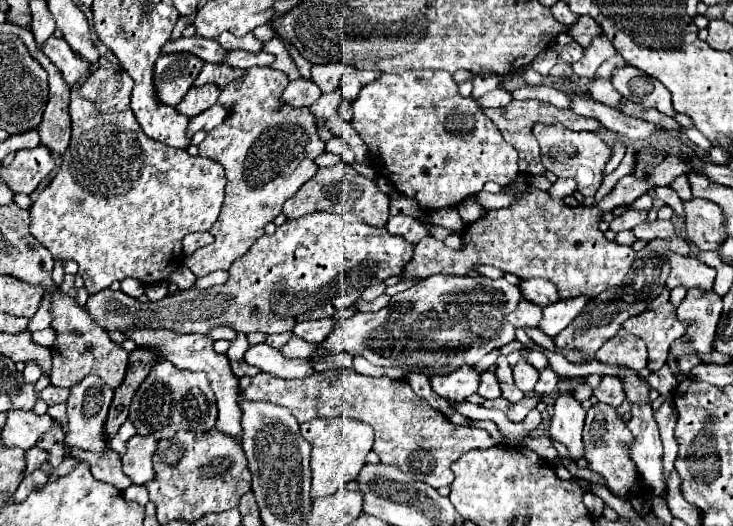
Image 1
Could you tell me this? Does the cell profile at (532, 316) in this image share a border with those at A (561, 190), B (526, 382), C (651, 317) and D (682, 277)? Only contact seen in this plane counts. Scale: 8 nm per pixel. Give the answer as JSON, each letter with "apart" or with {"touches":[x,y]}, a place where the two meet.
{"A":"apart","B":"apart","C":"apart","D":"apart"}

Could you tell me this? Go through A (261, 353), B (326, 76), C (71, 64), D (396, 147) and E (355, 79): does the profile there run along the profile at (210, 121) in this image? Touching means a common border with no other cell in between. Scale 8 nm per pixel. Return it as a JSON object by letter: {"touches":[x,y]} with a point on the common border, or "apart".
{"A":"apart","B":"apart","C":"apart","D":"apart","E":"apart"}

